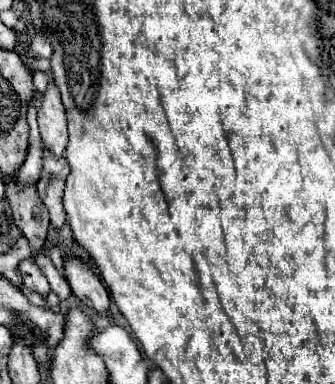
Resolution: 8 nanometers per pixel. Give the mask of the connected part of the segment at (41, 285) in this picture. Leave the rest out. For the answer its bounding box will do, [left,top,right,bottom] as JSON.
[18,259,50,297]

